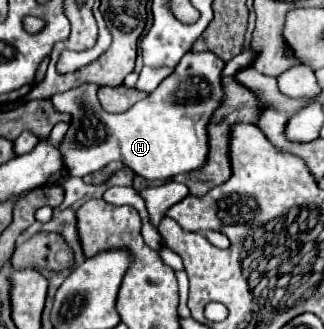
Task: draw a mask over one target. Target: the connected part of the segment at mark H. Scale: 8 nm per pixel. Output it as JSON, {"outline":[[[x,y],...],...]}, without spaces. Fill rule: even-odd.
{"outline":[[[189,52],[185,54],[185,58],[181,58],[175,70],[149,96],[139,100],[139,104],[129,108],[125,114],[107,114],[97,102],[95,86],[89,86],[89,84],[83,84],[63,94],[55,94],[53,100],[69,100],[63,104],[63,108],[67,108],[67,112],[73,116],[71,126],[59,146],[61,158],[65,158],[65,170],[69,170],[69,176],[82,178],[85,174],[93,174],[105,168],[109,162],[123,162],[135,174],[147,180],[167,180],[175,174],[201,168],[201,160],[207,156],[207,122],[213,110],[221,102],[219,98],[223,96],[221,68],[223,68],[223,60],[217,58],[213,52],[199,52],[199,54]]]}

